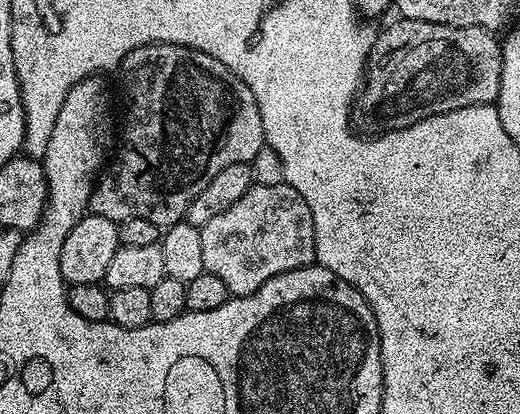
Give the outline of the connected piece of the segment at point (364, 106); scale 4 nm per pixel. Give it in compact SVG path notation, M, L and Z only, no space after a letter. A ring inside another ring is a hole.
M397 19L394 25L389 25L385 30L376 34L373 42L373 50L369 53L369 63L365 71L363 84L353 102L351 121L362 134L380 135L390 133L396 129L406 129L415 123L419 123L428 117L434 117L440 113L450 113L463 107L475 107L476 105L493 105L499 95L499 83L503 75L503 63L501 62L502 42L496 41L494 34L482 26L449 26L436 25L433 22L411 21Z

